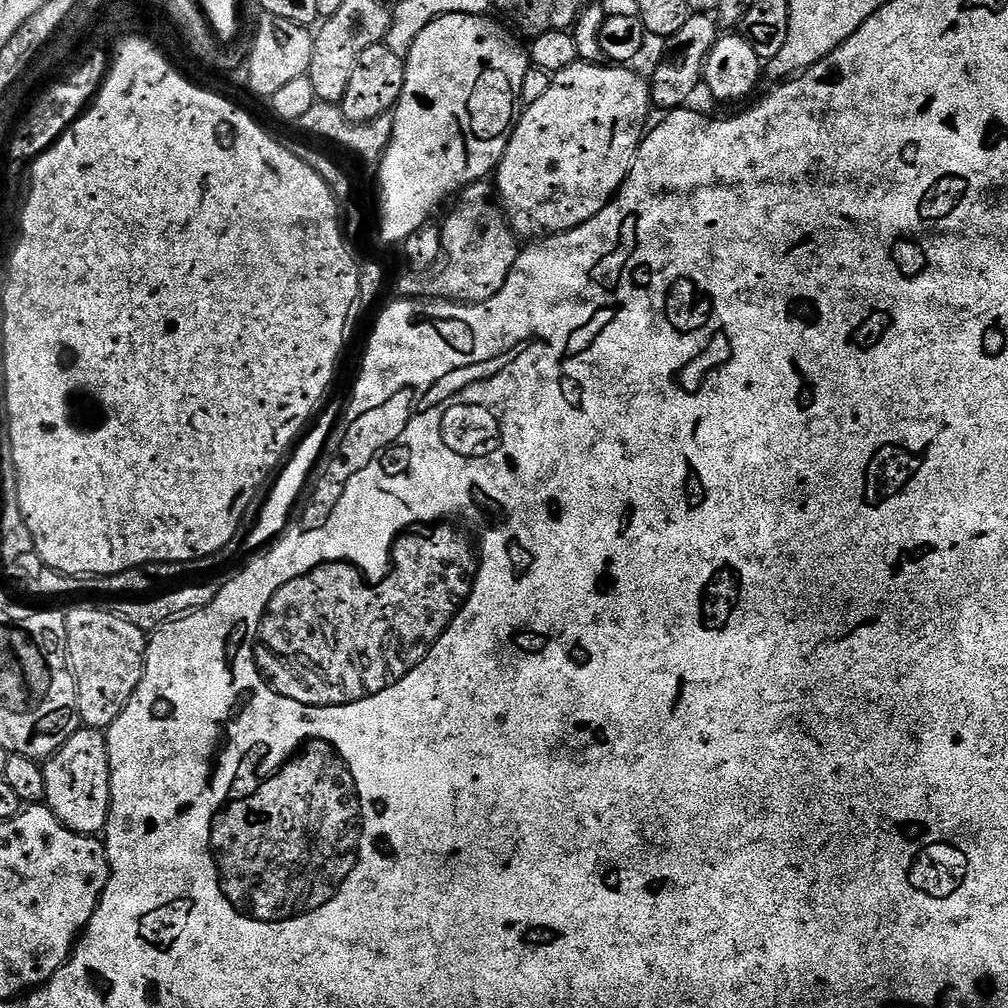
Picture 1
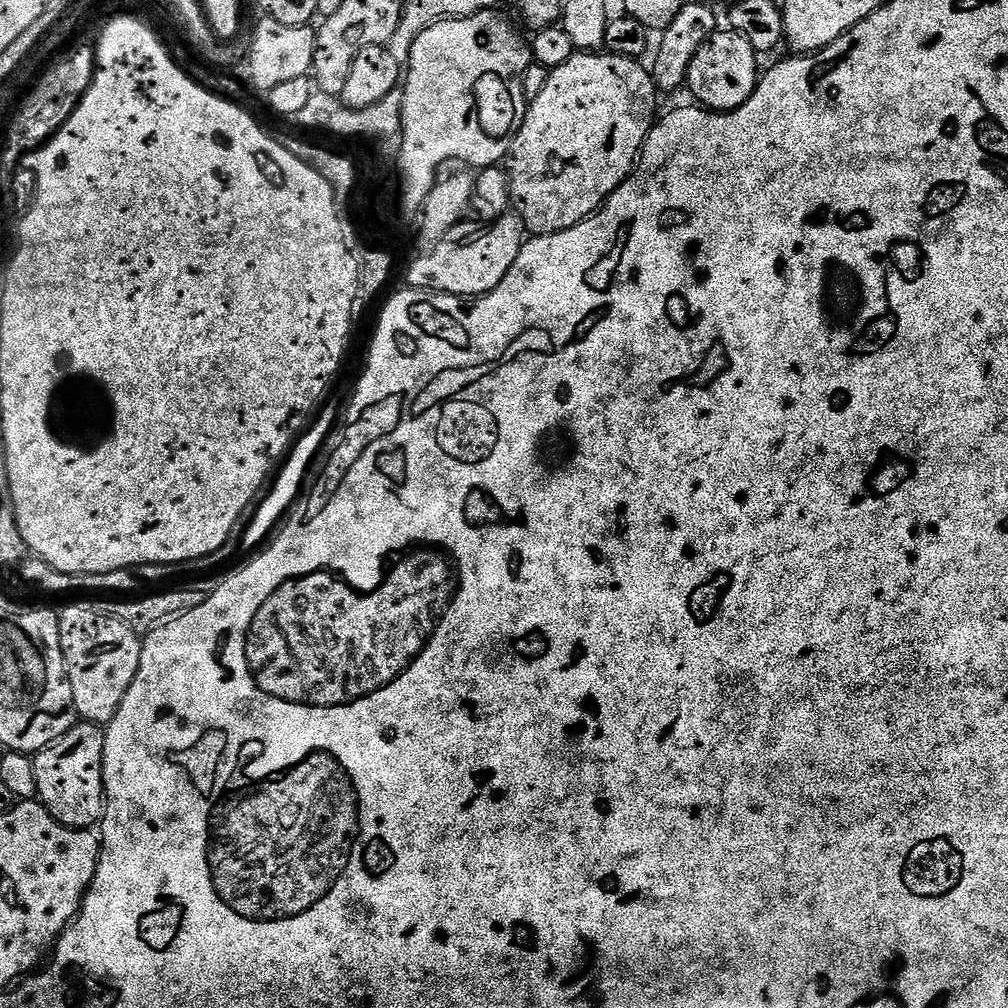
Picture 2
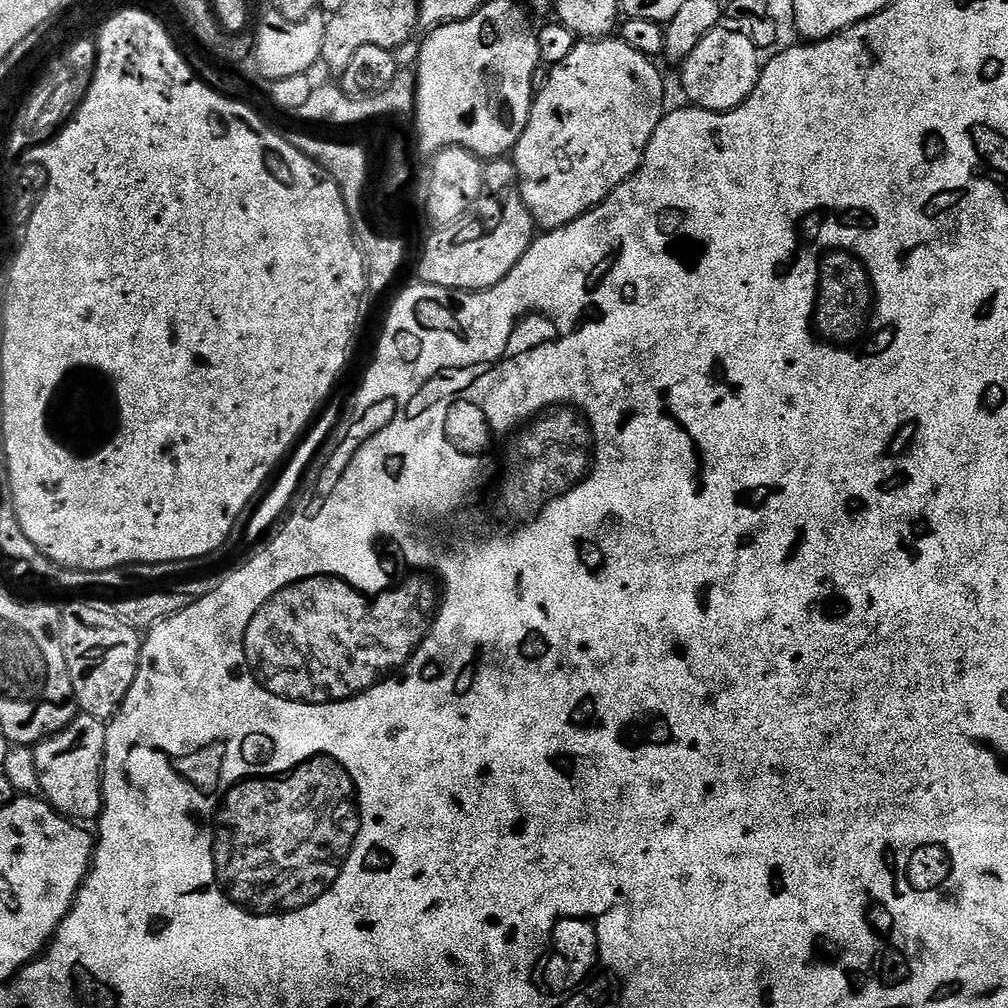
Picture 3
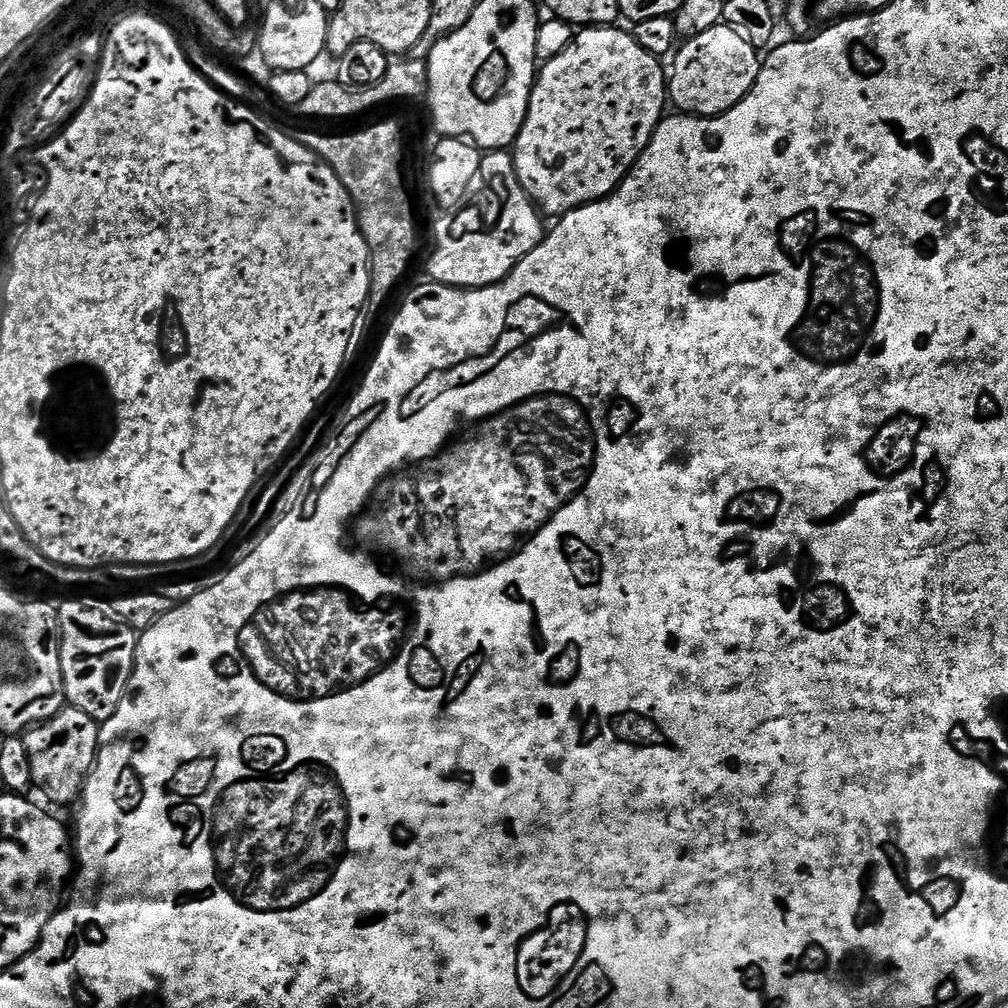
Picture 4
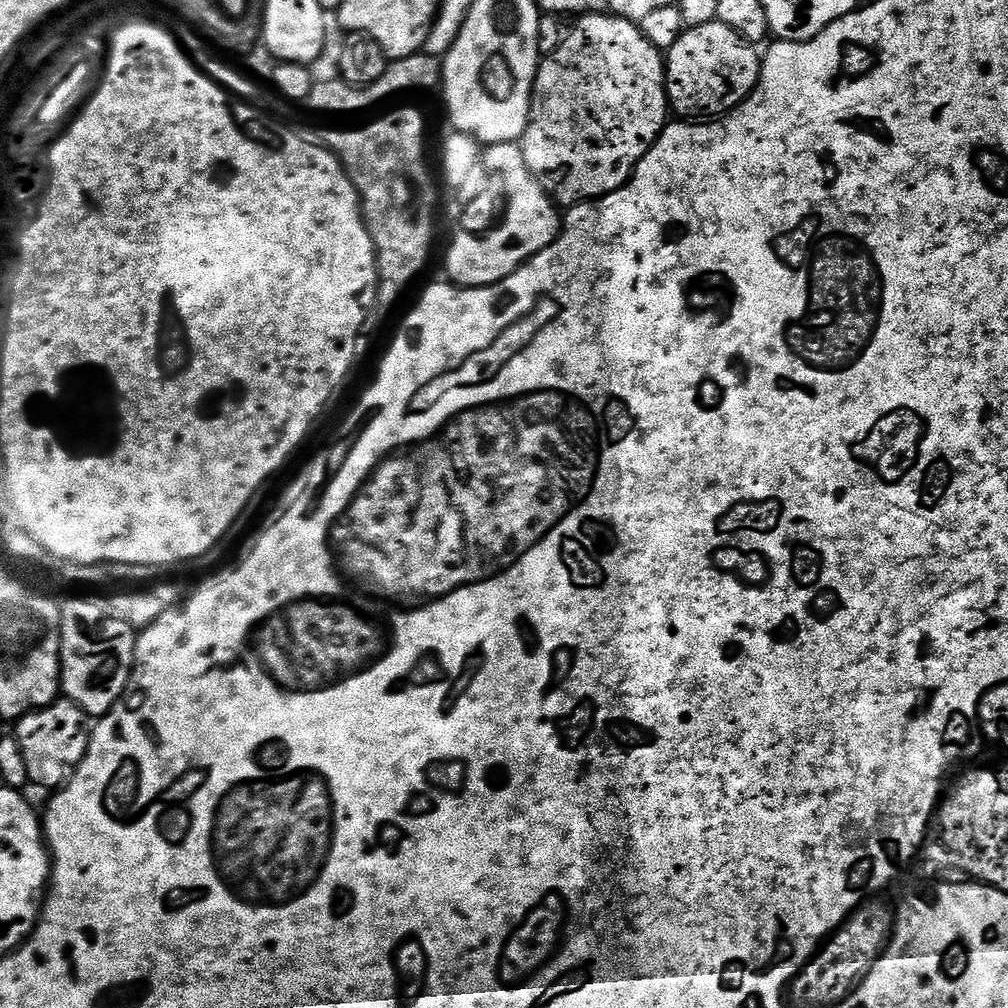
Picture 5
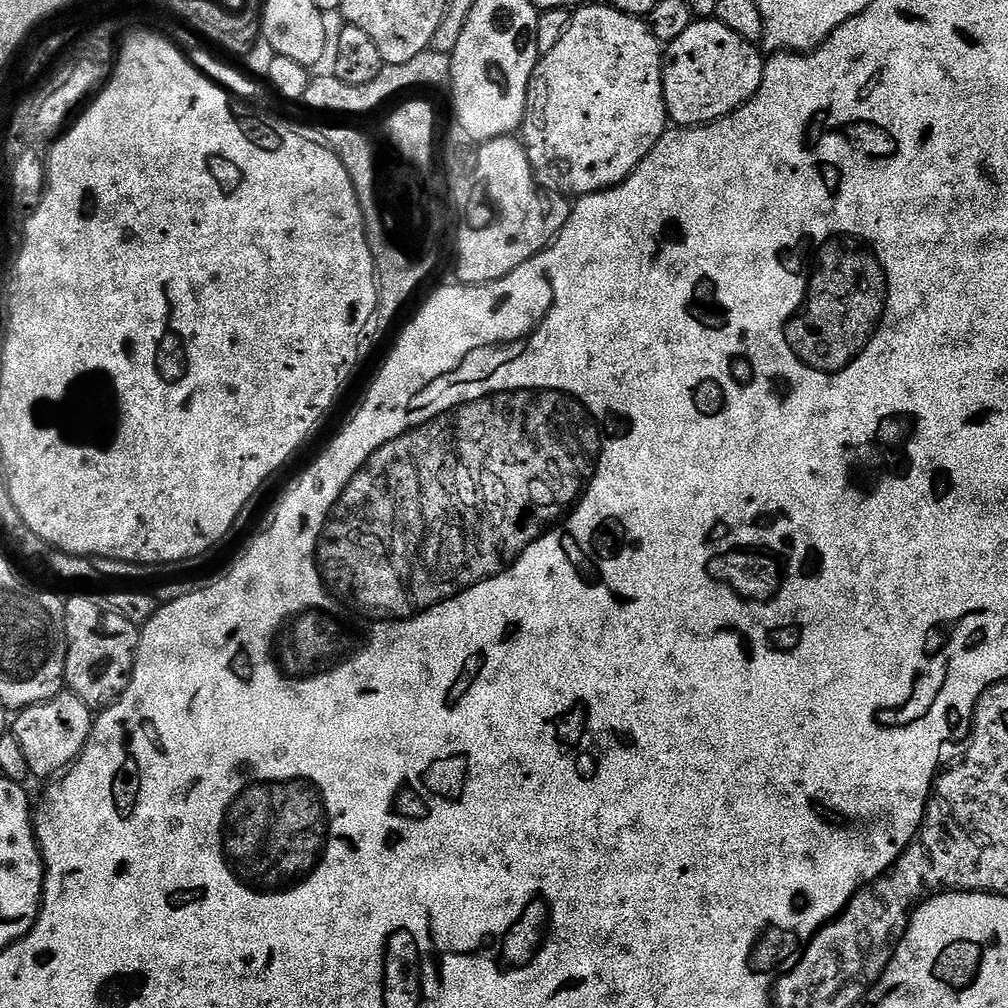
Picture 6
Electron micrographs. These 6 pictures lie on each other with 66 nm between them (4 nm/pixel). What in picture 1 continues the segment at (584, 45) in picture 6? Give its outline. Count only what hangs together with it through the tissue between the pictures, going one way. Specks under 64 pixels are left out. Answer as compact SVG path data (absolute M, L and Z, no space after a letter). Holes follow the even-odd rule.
M587 62L571 64L566 70L555 73L551 77L552 85L525 112L523 109L519 113L512 130L512 136L508 140L508 145L504 151L504 157L500 160L500 167L494 173L494 187L498 193L499 203L502 205L503 213L508 219L508 224L517 237L532 236L528 238L543 238L546 236L556 236L560 232L574 230L578 226L590 222L590 218L594 218L594 214L601 212L612 201L612 197L615 196L616 191L623 186L624 180L628 176L628 171L632 168L636 151L640 149L640 142L644 139L646 129L649 127L648 111L653 111L654 108L652 89L649 81L645 77L643 80L638 73L631 72L632 70L628 66L609 66L604 62L598 64Z

